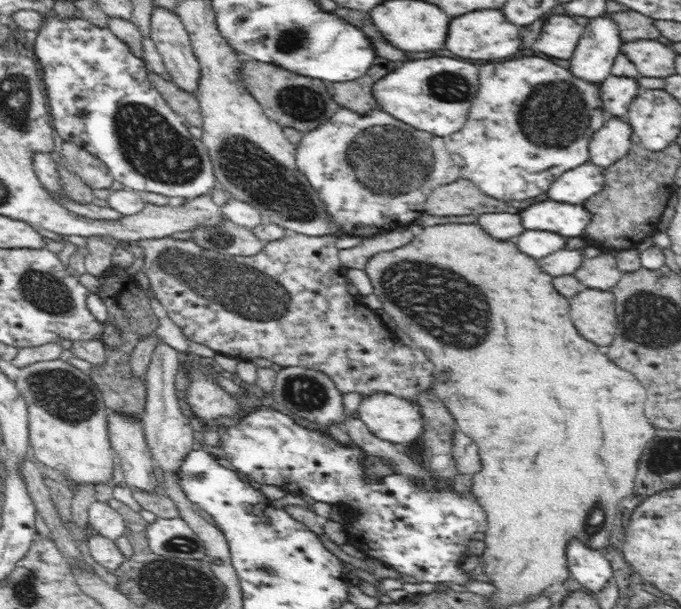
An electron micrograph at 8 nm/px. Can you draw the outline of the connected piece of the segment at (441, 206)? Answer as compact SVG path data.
M459 178L447 185L438 186L428 196L424 212L432 216L474 216L474 214L494 214L494 212L516 212L520 208L494 200L483 194L468 179Z

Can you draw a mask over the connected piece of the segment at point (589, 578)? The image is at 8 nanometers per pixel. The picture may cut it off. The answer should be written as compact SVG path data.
M578 537L566 547L567 569L591 592L604 588L612 580L612 564L604 550L588 547Z

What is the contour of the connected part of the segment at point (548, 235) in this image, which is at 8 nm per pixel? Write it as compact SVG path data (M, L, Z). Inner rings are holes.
M525 229L520 236L516 236L513 240L516 240L516 244L518 244L516 247L532 258L548 256L554 250L564 249L564 246L566 246L565 236L548 231Z

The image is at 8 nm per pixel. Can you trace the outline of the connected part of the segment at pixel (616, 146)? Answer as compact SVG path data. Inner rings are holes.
M608 117L606 123L590 138L589 162L605 169L625 157L635 142L628 122L620 117Z

